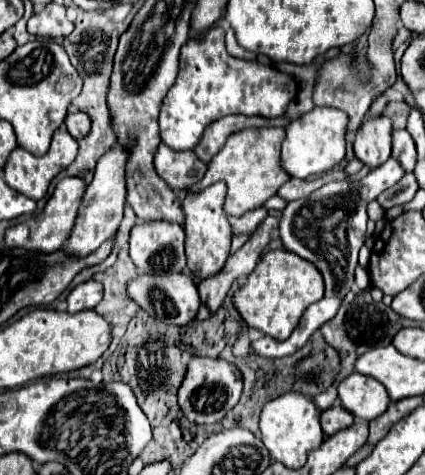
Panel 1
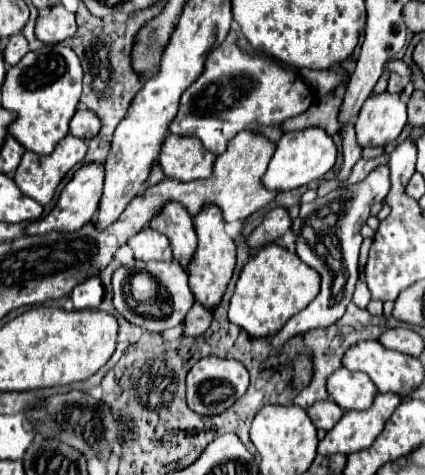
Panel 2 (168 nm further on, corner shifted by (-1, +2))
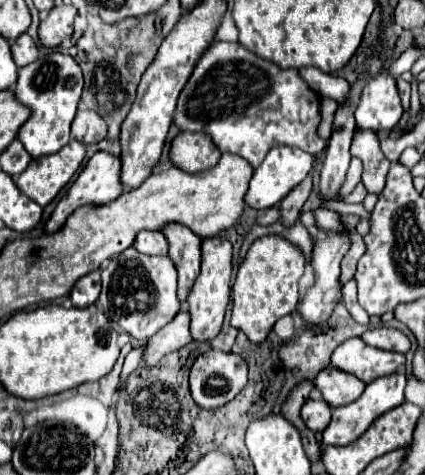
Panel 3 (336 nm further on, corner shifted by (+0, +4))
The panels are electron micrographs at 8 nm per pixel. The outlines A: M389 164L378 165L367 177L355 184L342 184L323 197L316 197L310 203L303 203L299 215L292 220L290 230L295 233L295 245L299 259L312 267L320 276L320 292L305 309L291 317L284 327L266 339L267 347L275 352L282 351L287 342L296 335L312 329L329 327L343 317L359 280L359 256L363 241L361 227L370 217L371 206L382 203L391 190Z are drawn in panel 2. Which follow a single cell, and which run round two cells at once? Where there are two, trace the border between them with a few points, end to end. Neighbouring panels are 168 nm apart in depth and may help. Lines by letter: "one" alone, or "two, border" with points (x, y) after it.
A: one

